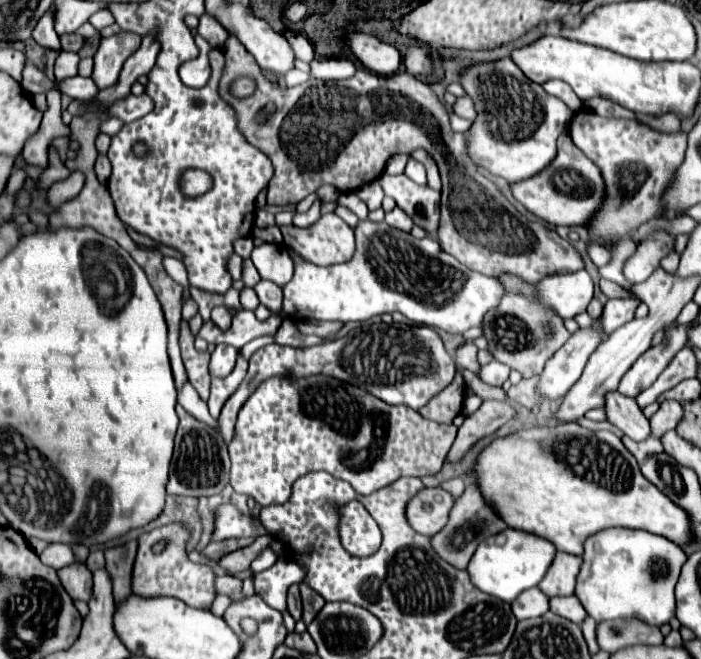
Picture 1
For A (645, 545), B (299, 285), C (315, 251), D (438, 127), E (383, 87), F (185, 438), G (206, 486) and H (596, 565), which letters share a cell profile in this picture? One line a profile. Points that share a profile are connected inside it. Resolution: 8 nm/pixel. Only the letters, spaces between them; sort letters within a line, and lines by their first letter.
A H
B
C
D E
F G

